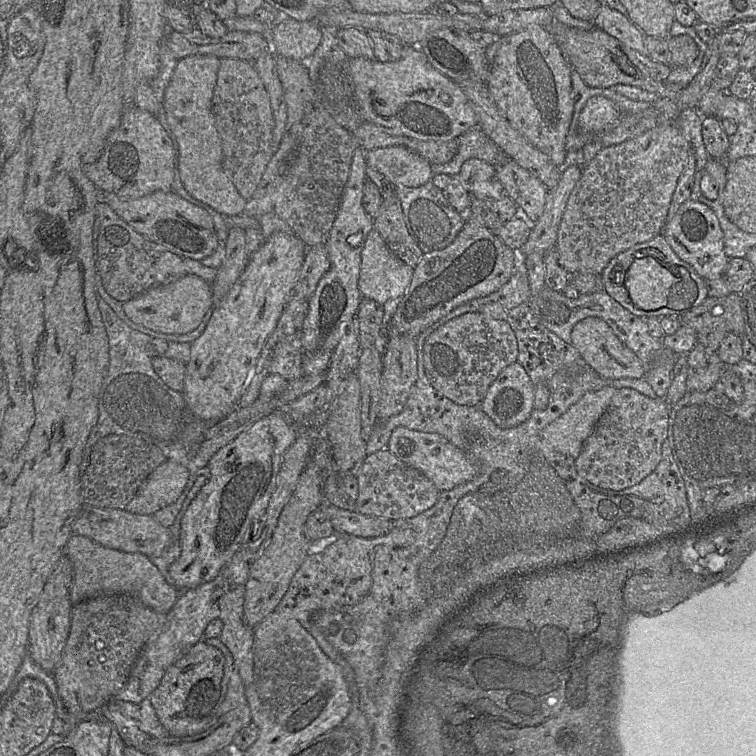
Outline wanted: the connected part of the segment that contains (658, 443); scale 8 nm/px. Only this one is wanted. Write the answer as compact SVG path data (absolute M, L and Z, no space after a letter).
M632 388L615 389L615 393L608 407L594 425L591 433L583 442L579 455L575 458L575 468L579 476L584 478L587 482L589 482L593 486L596 486L600 489L608 489L614 491L619 491L639 483L642 479L644 479L648 474L650 474L656 468L661 459L662 445L664 440L667 438L667 433L668 433L670 410L671 410L671 405L667 402L665 397L650 398Z

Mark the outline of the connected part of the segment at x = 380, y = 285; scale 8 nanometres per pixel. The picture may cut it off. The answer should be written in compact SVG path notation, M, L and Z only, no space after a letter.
M373 228L367 235L361 252L358 287L362 297L374 300L381 305L391 299L400 299L409 286L413 273L414 268L397 257L379 232Z

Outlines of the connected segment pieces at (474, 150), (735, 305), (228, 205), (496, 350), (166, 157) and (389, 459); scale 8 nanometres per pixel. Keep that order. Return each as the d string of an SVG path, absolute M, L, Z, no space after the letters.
M478 127L456 138L457 153L445 164L431 164L431 170L435 174L447 174L450 177L459 174L463 163L470 158L477 158L488 162L493 166L501 164L508 159L502 150L489 139Z
M729 293L722 298L707 297L700 305L677 317L682 326L695 330L698 343L709 351L717 352L721 341L729 333L745 336L738 293Z
M192 55L178 60L165 90L164 112L177 141L179 176L185 190L223 216L236 216L245 210L247 201L240 195L223 167L223 152L213 113L213 95L220 58L214 55Z
M479 312L448 321L436 329L423 346L427 382L444 397L465 406L479 405L492 382L505 367L515 363L517 357L517 339L508 322Z
M135 105L125 108L119 126L107 137L101 157L92 164L85 164L83 172L96 188L114 193L125 199L137 199L155 191L171 191L174 179L175 149L157 117Z
M387 449L367 454L356 478L358 496L355 511L390 521L417 516L432 507L440 493L422 472L406 465Z

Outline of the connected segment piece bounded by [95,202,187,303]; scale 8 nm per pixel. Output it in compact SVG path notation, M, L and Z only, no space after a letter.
M98 202L95 212L99 220L99 272L103 287L111 297L123 303L149 288L169 284L187 274L184 262L178 255L139 234L107 203Z

